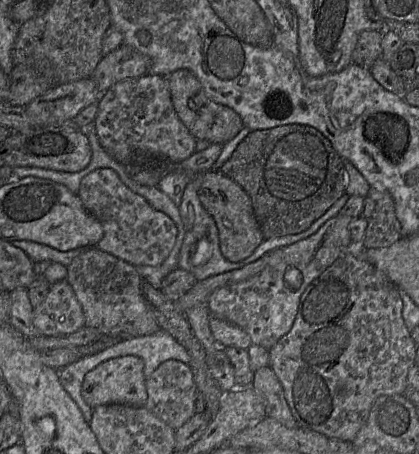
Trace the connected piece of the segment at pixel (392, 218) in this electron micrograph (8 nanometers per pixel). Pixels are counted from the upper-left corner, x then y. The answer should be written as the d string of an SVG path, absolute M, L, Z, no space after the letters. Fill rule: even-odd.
M370 187L364 197L362 211L367 221L367 228L362 246L365 248L386 248L402 238L401 224L397 219L395 203L391 194L385 189Z

